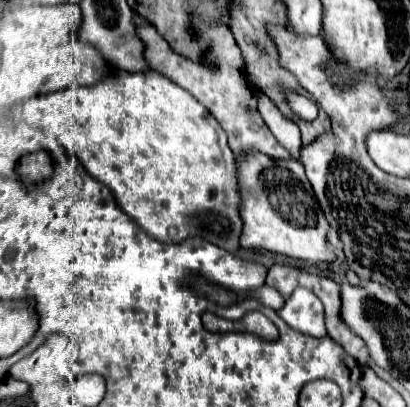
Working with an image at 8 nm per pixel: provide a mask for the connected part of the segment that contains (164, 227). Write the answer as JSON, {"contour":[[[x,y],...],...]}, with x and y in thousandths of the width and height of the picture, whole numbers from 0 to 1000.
{"contour":[[[280,174],[227,214],[183,209],[159,224],[90,233],[56,253],[56,297],[129,327],[202,400],[222,435],[276,469],[295,514],[383,592],[441,597],[456,577],[490,577],[559,622],[583,617],[593,568],[588,479],[578,459],[578,391],[554,356],[554,332],[461,224],[402,184],[383,174]]]}

